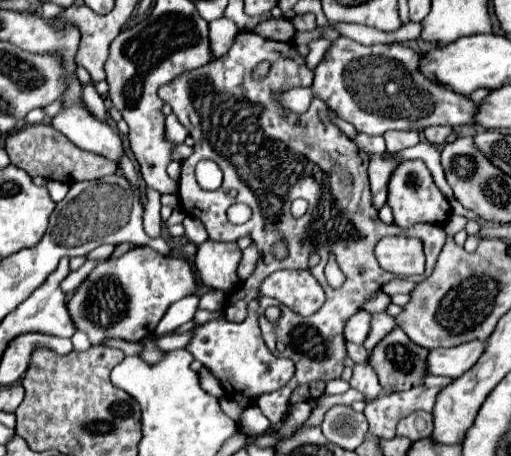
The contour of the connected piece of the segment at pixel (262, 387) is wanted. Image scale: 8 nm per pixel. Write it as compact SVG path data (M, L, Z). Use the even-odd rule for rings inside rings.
M252 300L248 304L248 316L240 324L228 322L226 318L220 318L220 320L212 320L208 324L196 326L194 338L188 344L188 350L194 354L194 358L220 380L226 396L232 400L238 400L240 404L246 404L246 406L250 402L256 402L256 398L260 394L278 390L294 374L292 362L288 362L286 358L276 358L266 348L266 344L260 336L260 328L258 328L258 306L260 306L260 302Z

